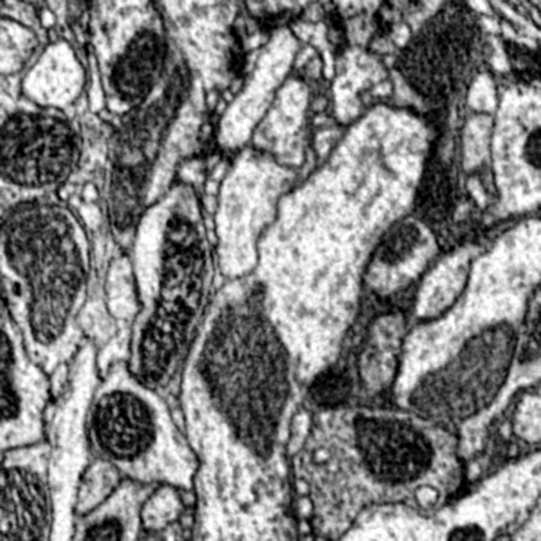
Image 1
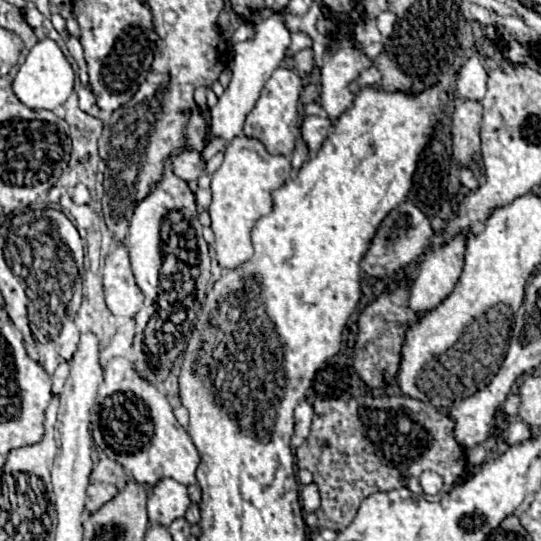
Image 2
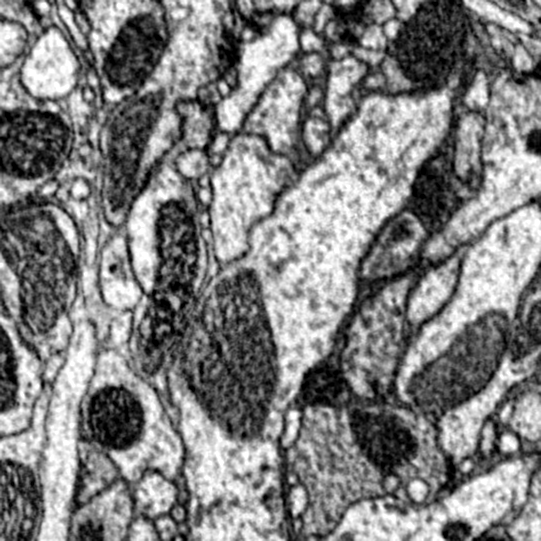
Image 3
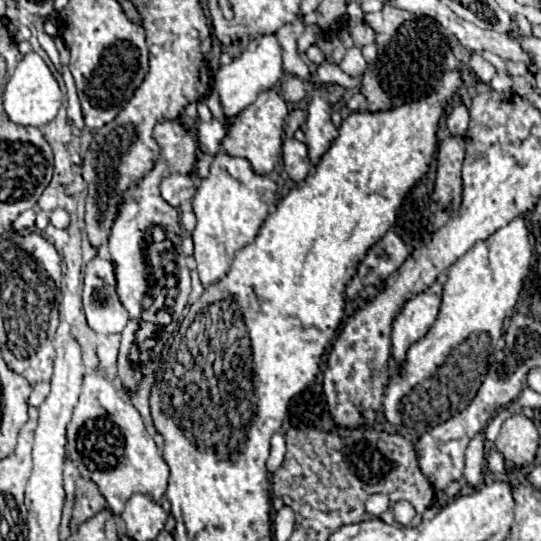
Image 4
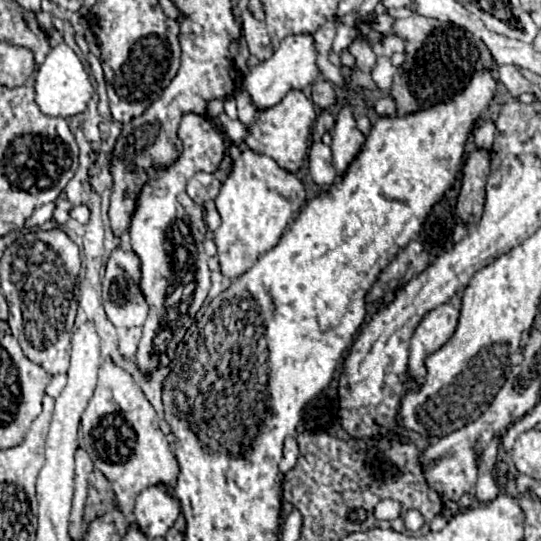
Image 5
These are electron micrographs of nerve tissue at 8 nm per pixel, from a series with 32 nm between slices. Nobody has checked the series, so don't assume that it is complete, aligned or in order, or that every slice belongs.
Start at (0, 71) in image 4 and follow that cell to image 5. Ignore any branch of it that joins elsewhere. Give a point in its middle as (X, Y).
(8, 65)

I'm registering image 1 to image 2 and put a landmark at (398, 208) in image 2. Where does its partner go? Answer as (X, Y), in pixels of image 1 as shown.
(404, 221)

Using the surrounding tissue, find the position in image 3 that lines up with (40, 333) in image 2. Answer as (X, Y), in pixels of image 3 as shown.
(33, 324)

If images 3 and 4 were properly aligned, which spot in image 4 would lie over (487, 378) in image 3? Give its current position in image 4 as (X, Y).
(472, 399)

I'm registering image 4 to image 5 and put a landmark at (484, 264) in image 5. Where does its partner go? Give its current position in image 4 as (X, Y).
(462, 252)

